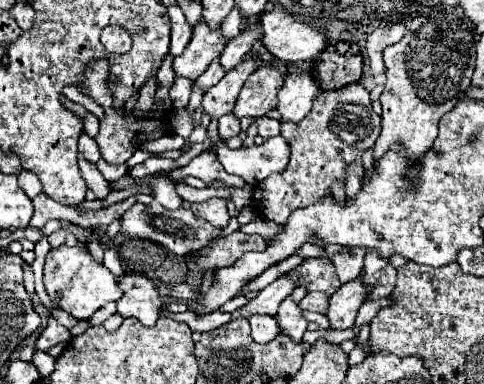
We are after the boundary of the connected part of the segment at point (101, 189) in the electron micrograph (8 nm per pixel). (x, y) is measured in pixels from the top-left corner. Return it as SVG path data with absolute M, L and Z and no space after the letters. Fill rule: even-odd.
M82 156L78 158L78 164L80 164L80 172L82 172L82 178L84 178L86 186L96 194L96 198L100 198L100 200L106 198L110 194L110 188L108 188L110 182L104 180L104 176L98 172L96 164L84 160Z

